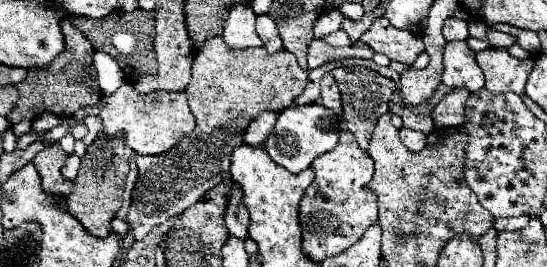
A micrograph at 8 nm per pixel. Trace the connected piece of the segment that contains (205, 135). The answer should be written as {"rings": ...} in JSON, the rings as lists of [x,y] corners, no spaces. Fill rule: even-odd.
{"rings":[[[222,36],[208,38],[192,64],[192,80],[186,86],[188,106],[196,118],[192,136],[182,138],[172,150],[158,156],[136,156],[138,178],[132,190],[132,204],[126,214],[134,242],[142,240],[154,226],[180,216],[196,204],[204,192],[228,176],[230,150],[240,146],[248,124],[266,110],[282,112],[292,106],[306,88],[306,74],[288,50],[268,54],[264,48],[226,48]]]}

